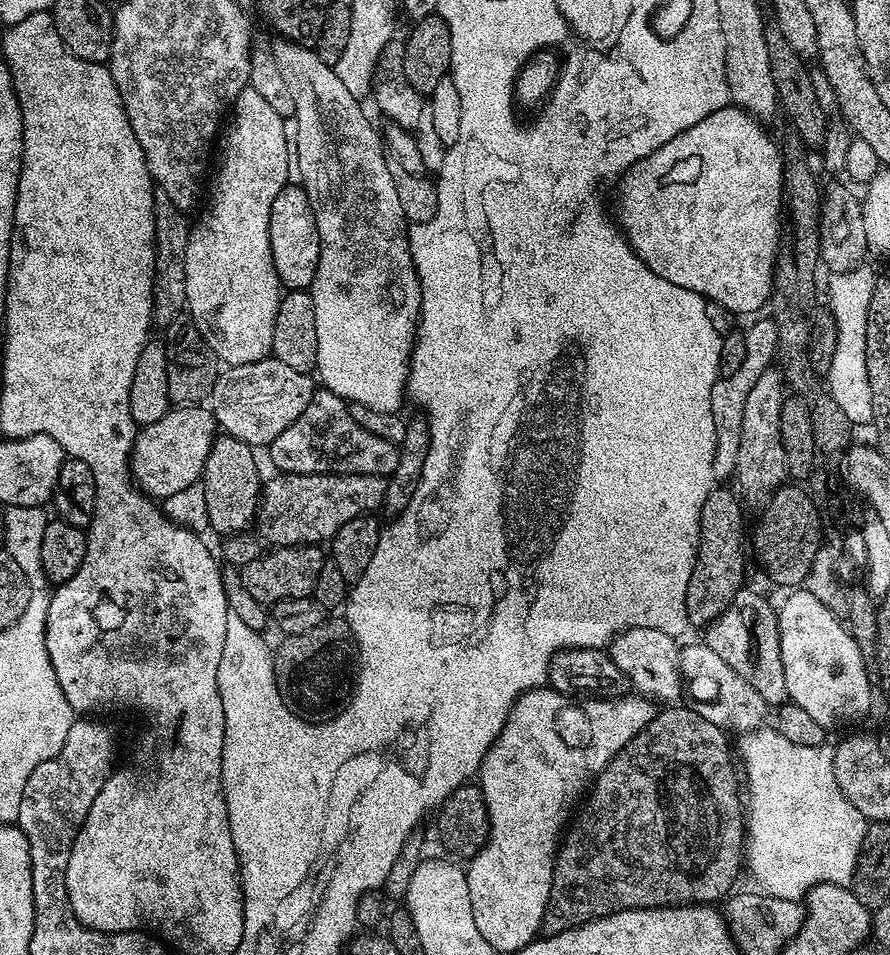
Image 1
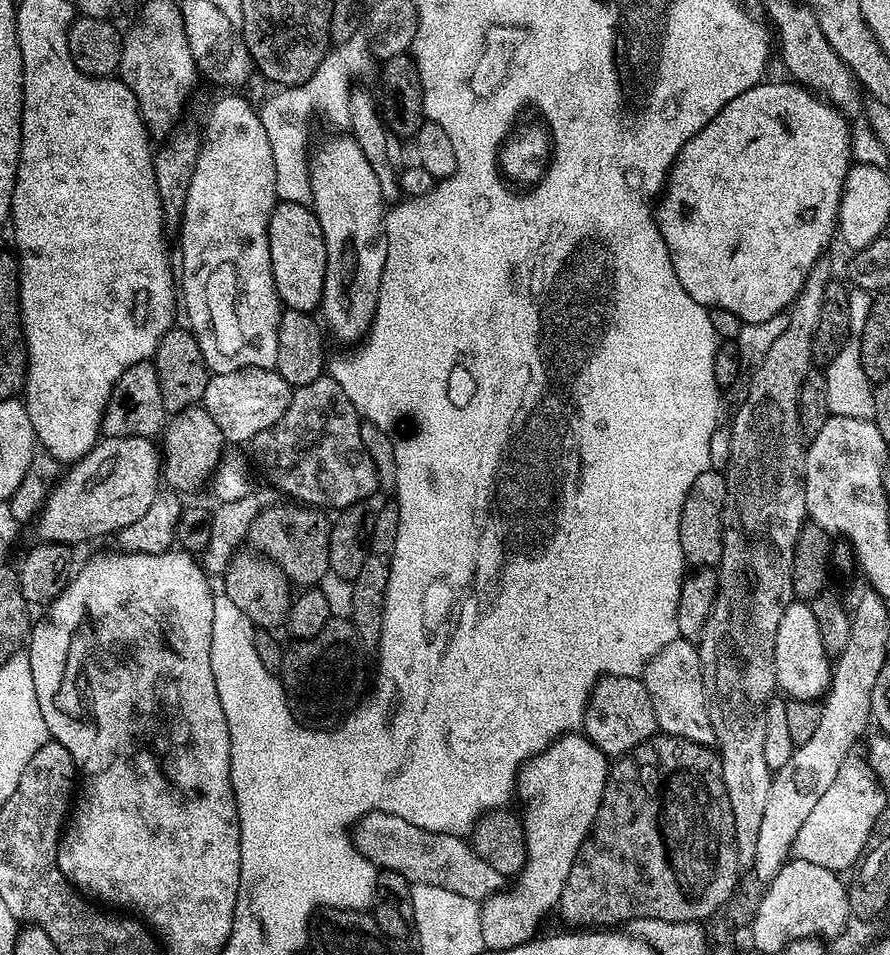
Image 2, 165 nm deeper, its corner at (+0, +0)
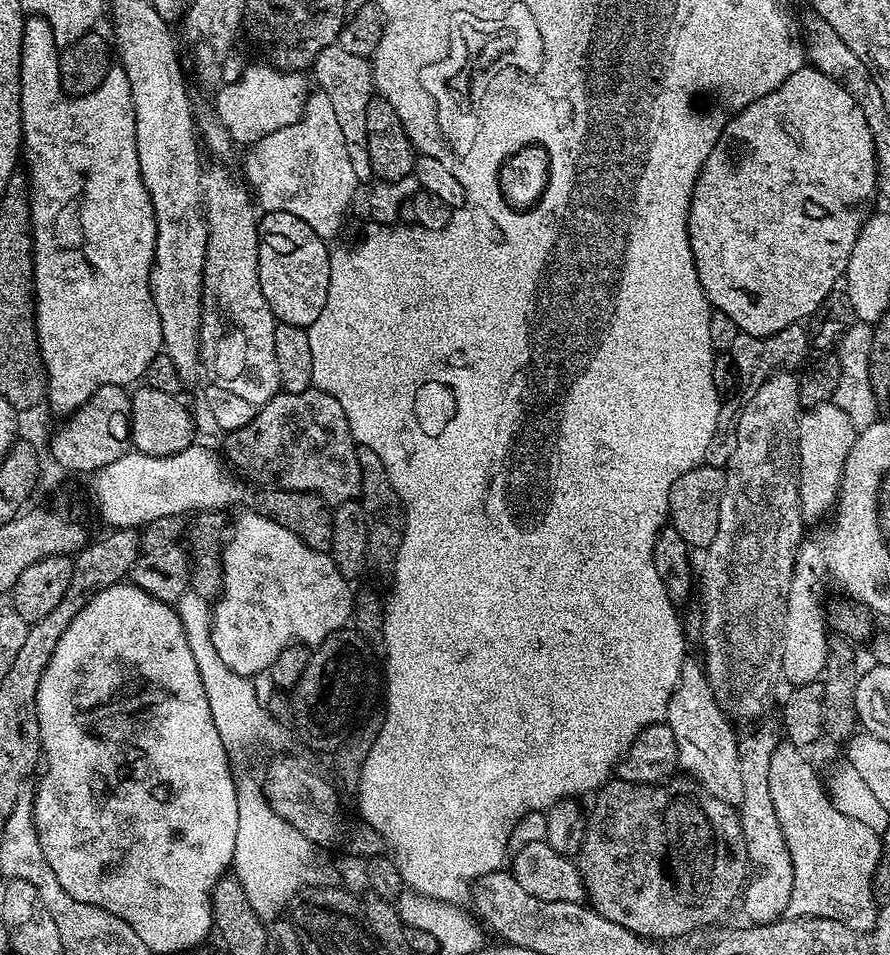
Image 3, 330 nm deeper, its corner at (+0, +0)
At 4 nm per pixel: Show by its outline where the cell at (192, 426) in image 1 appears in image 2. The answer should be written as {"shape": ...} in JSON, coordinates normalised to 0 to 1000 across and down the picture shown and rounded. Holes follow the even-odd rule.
{"shape":[[[117,457],[104,469],[85,483],[67,498],[58,510],[53,526],[45,533],[39,546],[40,565],[51,570],[74,570],[85,572],[89,565],[108,565],[111,561],[134,559],[146,547],[155,547],[164,534],[169,534],[169,526],[182,511],[182,473],[175,469],[165,457],[147,457],[146,459],[128,459]]]}

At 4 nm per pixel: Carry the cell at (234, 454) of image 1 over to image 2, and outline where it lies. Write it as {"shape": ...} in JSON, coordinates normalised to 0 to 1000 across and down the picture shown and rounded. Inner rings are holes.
{"shape":[[[228,425],[210,427],[197,432],[188,441],[182,453],[182,503],[190,512],[208,517],[215,511],[233,504],[243,494],[243,486],[247,483],[254,468],[251,454],[245,450],[245,442],[236,438]]]}

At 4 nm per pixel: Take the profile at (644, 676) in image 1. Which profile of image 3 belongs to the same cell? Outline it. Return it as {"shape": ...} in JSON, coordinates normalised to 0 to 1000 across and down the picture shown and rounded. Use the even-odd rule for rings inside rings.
{"shape":[[[778,689],[770,690],[766,697],[764,713],[751,736],[751,749],[748,757],[753,764],[757,764],[757,777],[764,786],[763,803],[769,804],[774,814],[802,836],[807,836],[813,842],[829,844],[834,840],[834,806],[831,805],[831,795],[829,794],[829,766],[826,766],[824,755],[813,749],[813,745],[807,739],[802,731],[802,723],[798,718],[796,708],[791,705],[790,698],[782,695]]]}

